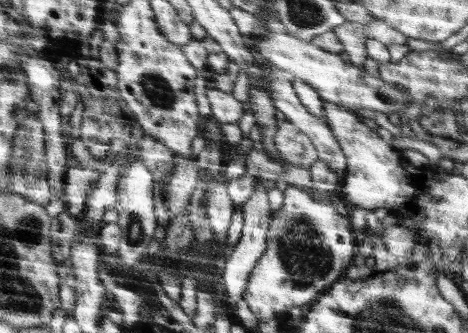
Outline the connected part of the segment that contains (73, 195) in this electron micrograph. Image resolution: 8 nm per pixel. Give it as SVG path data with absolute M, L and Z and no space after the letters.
M71 159L66 174L65 198L68 203L68 212L72 216L79 218L84 214L87 208L87 195L100 175L93 166L78 164Z

